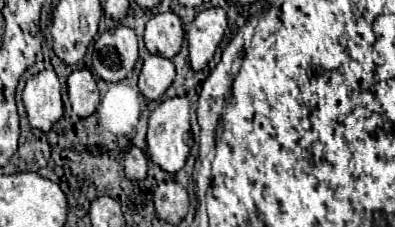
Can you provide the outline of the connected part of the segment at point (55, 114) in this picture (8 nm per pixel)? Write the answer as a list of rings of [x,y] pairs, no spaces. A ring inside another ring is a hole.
[[[46,68],[28,78],[22,90],[22,102],[28,112],[28,120],[34,128],[48,132],[56,120],[62,118],[62,88],[56,72]]]

